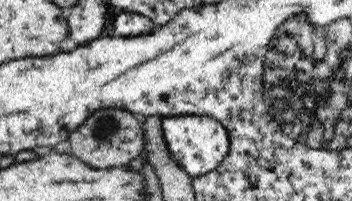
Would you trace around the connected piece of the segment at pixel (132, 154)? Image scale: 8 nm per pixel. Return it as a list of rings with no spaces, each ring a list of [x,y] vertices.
[[[117,108],[94,111],[68,137],[72,154],[95,169],[128,166],[136,157],[144,155],[145,138],[142,119],[133,112]]]

